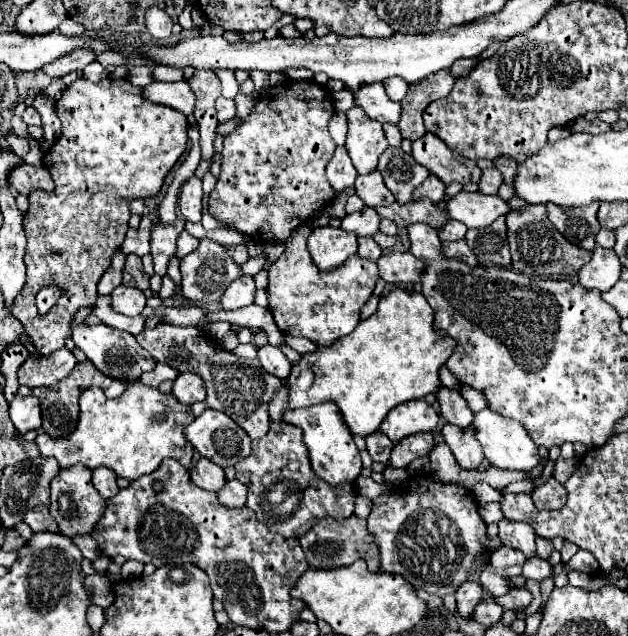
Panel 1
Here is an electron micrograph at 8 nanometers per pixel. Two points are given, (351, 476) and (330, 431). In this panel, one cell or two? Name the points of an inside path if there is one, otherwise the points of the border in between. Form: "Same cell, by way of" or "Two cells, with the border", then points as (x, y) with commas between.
Same cell, by way of (345, 452)

